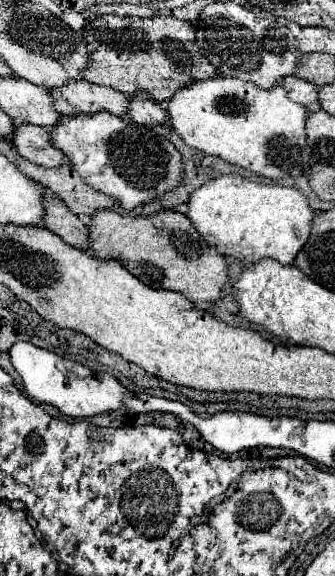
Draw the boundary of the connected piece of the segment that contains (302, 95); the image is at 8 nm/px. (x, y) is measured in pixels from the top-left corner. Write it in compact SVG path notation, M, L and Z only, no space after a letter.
M286 76L286 80L280 80L280 86L286 90L286 94L290 96L290 100L302 104L302 106L310 106L318 100L318 86L310 84L308 80L302 80L298 76Z

